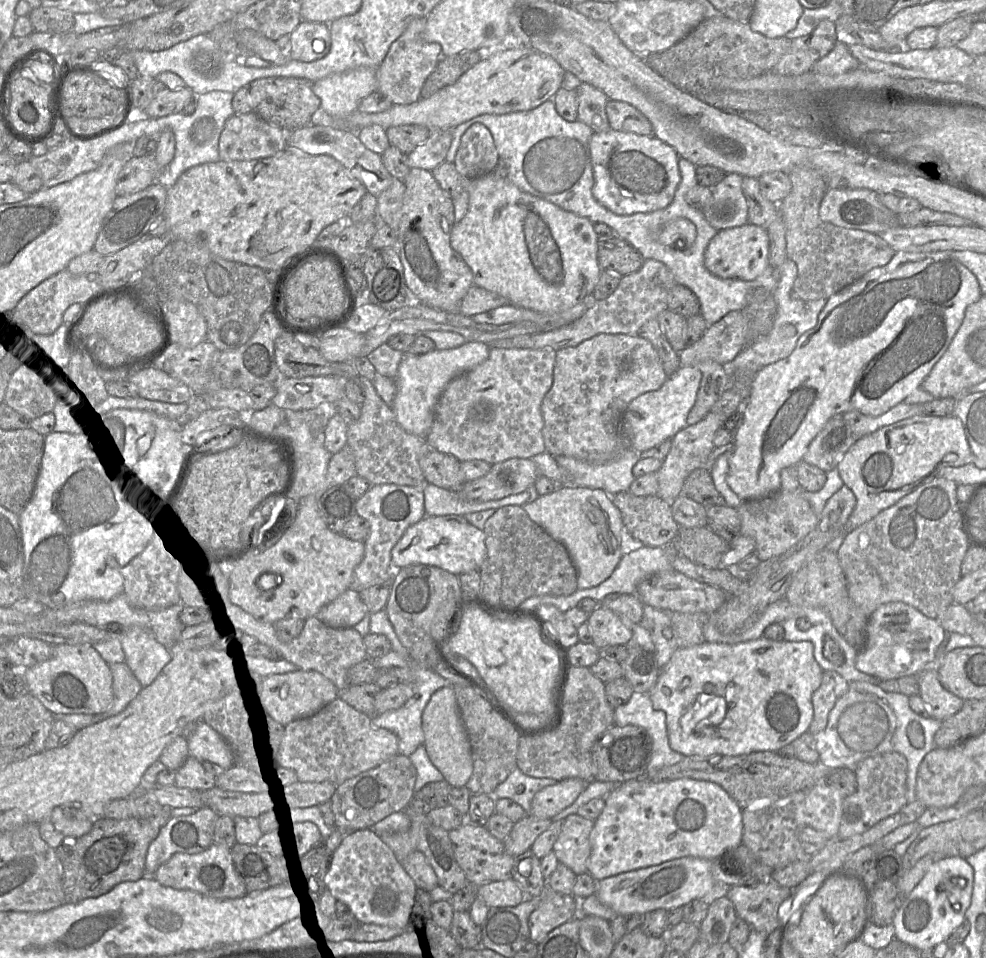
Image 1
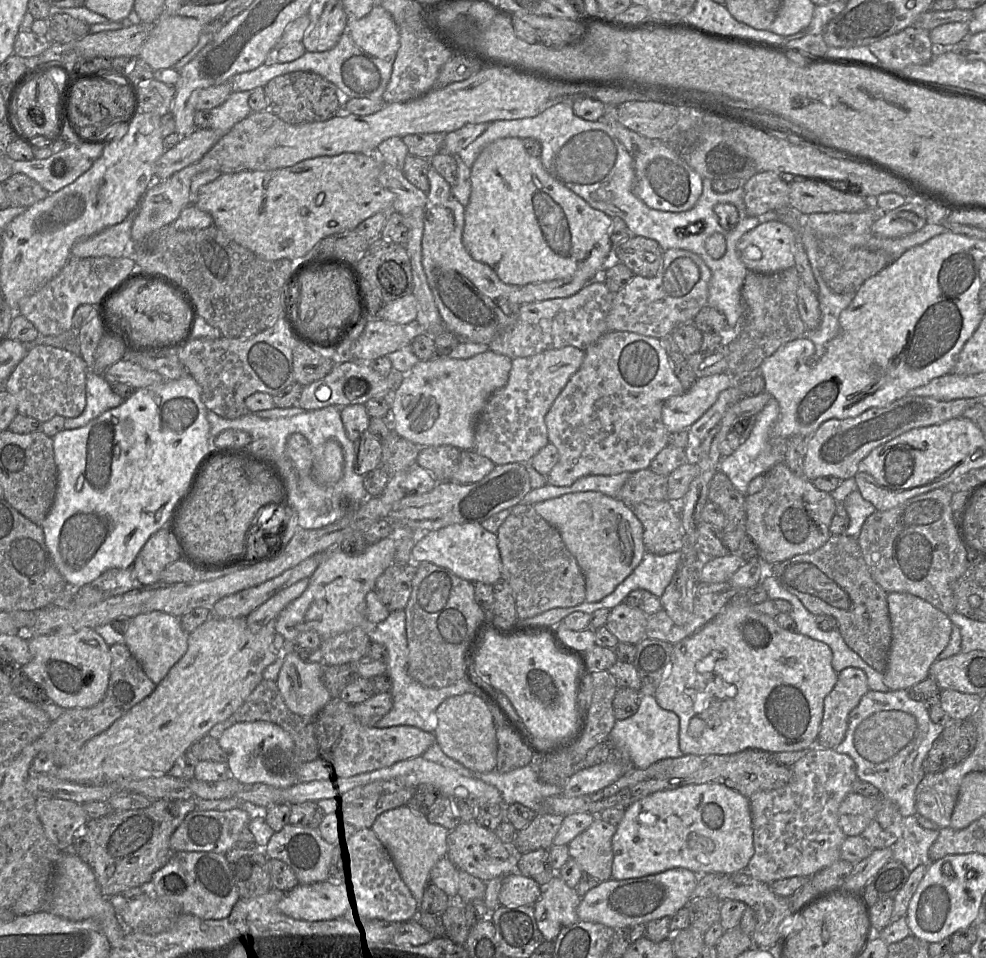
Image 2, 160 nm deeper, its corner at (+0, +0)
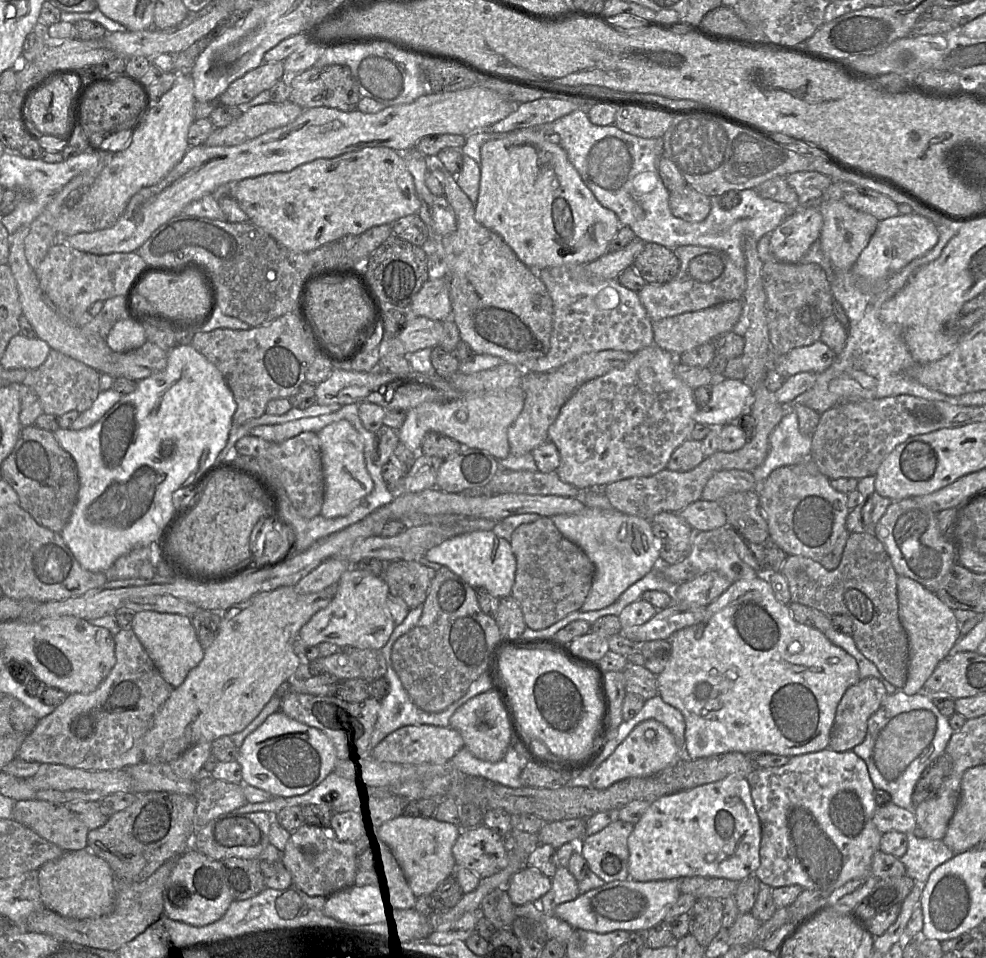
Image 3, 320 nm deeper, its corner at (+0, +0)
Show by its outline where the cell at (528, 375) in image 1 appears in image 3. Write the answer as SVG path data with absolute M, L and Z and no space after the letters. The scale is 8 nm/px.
M617 350L590 352L544 373L526 372L522 375L521 388L524 393L524 405L516 420L509 426L507 438L509 456L522 456L544 444L548 439L548 429L552 425L562 406L572 394L586 381L600 377L613 369L623 368L634 353Z

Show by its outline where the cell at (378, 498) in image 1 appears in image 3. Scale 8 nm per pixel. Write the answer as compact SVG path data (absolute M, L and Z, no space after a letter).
M418 453L410 471L402 479L402 492L417 493L434 488L443 462L440 458Z

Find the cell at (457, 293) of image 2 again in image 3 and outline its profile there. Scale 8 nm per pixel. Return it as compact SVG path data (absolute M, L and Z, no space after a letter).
M437 156L427 157L427 169L431 172L441 183L444 189L444 197L453 208L456 217L456 229L454 232L442 237L442 245L444 249L444 261L446 265L446 276L449 280L449 297L452 307L450 318L457 326L460 334L460 339L467 343L475 354L492 355L505 360L505 362L520 367L524 362L544 357L550 348L550 337L553 326L553 302L549 296L547 289L540 279L538 273L523 264L515 255L513 250L505 243L505 241L498 234L492 232L486 227L479 224L474 217L475 205L471 203L467 195L461 190L456 182L456 177L453 176L439 161Z

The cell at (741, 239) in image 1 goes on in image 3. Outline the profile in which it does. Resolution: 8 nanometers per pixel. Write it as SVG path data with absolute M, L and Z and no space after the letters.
M818 205L796 209L770 233L775 261L800 263L810 246L819 240L823 217Z

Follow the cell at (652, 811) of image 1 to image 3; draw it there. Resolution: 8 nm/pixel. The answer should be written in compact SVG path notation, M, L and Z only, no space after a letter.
M746 778L722 780L663 796L653 802L634 825L627 844L629 878L656 881L685 877L714 877L742 881L754 876L760 865L761 825Z

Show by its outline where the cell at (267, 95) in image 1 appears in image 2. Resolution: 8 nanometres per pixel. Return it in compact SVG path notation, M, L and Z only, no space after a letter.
M296 71L277 76L264 86L273 111L286 124L328 120L343 111L341 91L331 82L313 72Z

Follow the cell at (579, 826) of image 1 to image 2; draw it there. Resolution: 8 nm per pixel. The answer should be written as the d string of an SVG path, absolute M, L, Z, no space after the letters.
M597 817L585 831L568 844L570 859L575 860L585 874L600 882L611 879L612 838L616 827Z

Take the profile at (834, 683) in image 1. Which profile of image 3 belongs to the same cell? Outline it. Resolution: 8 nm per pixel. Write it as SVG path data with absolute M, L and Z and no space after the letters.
M875 677L860 679L849 687L837 706L828 749L852 751L861 744L866 737L868 719L887 695L883 683Z

